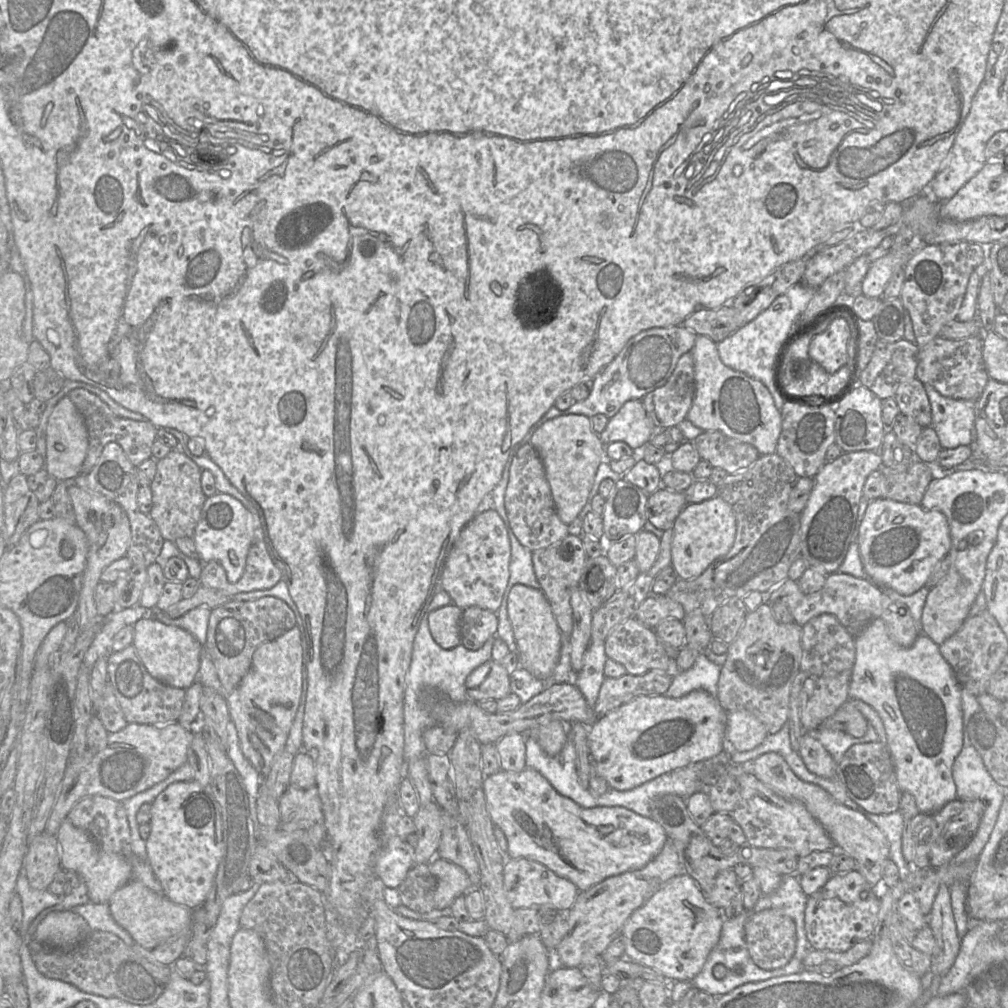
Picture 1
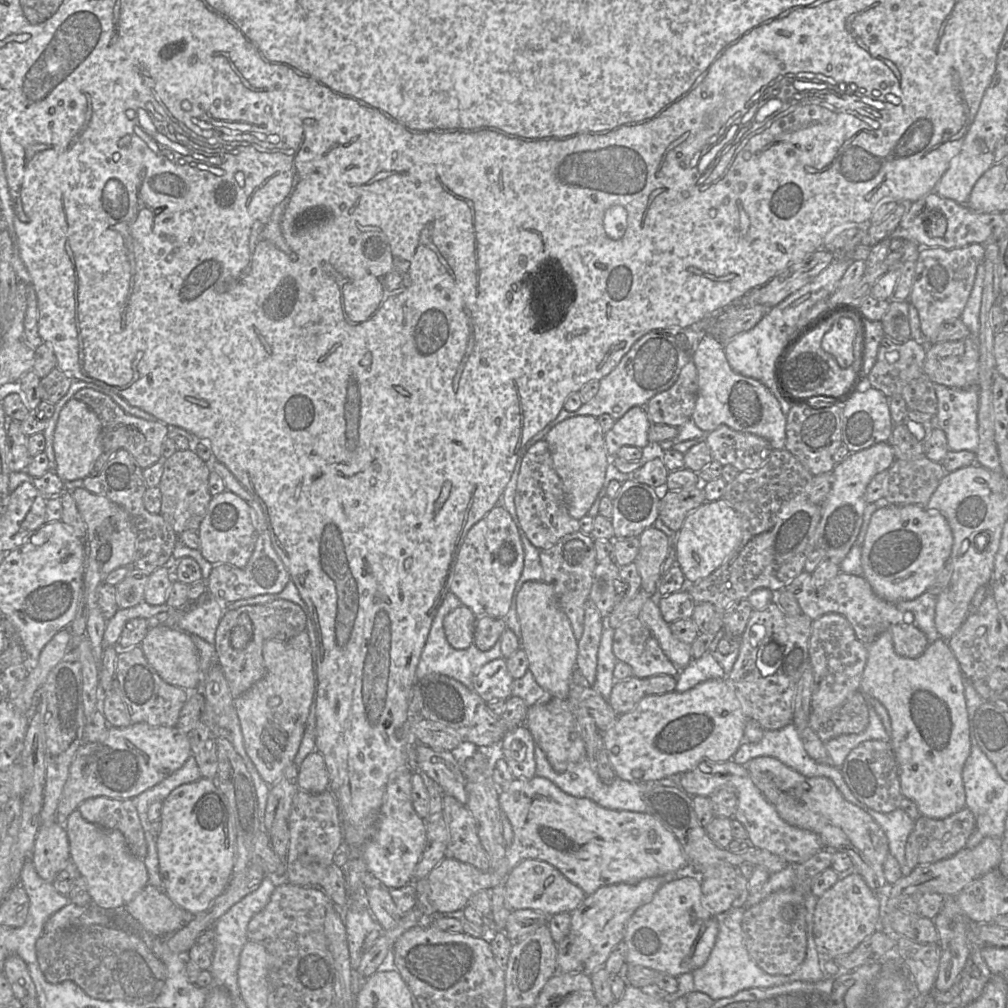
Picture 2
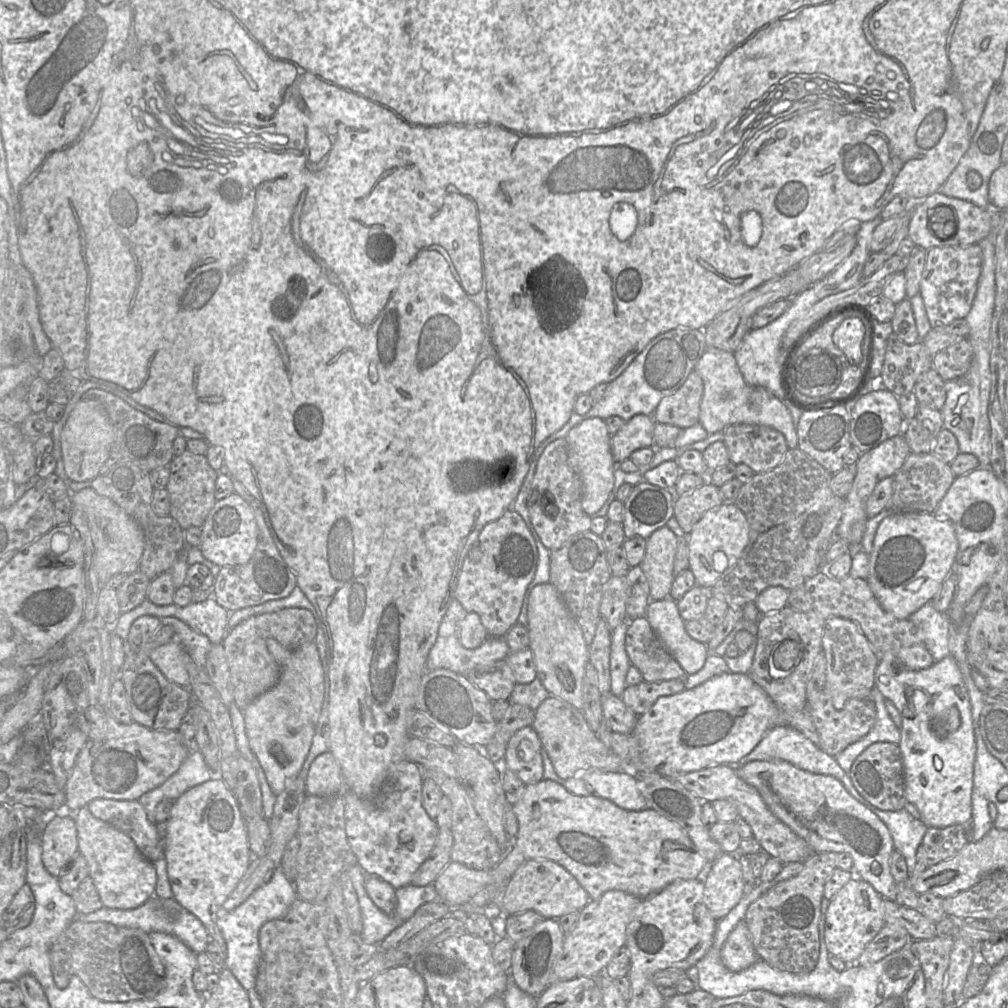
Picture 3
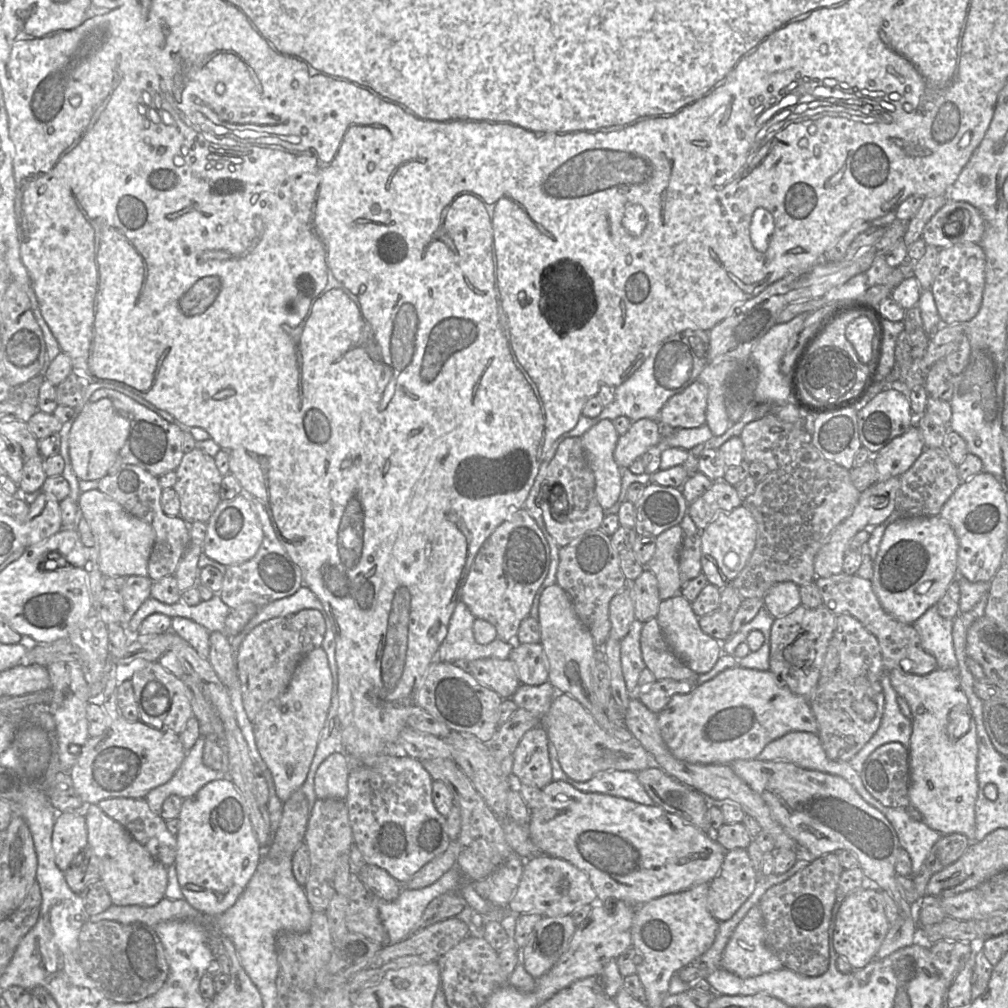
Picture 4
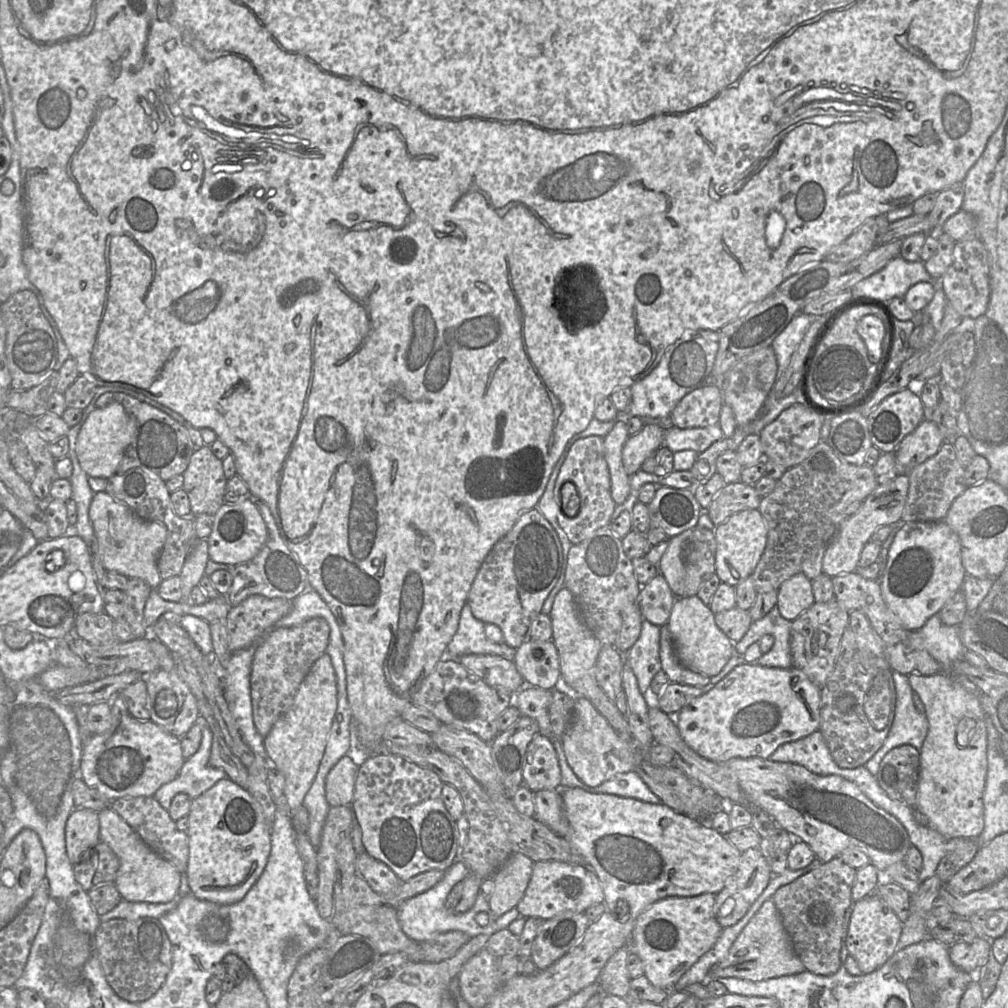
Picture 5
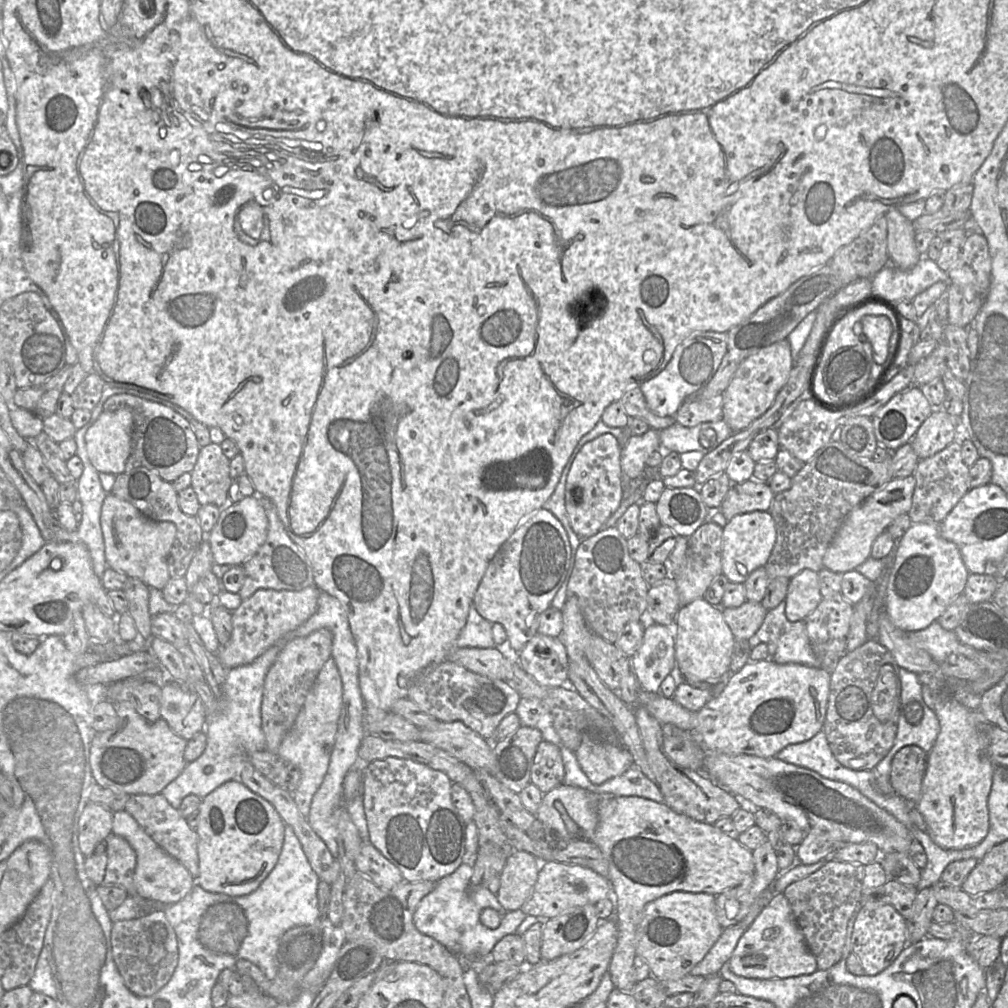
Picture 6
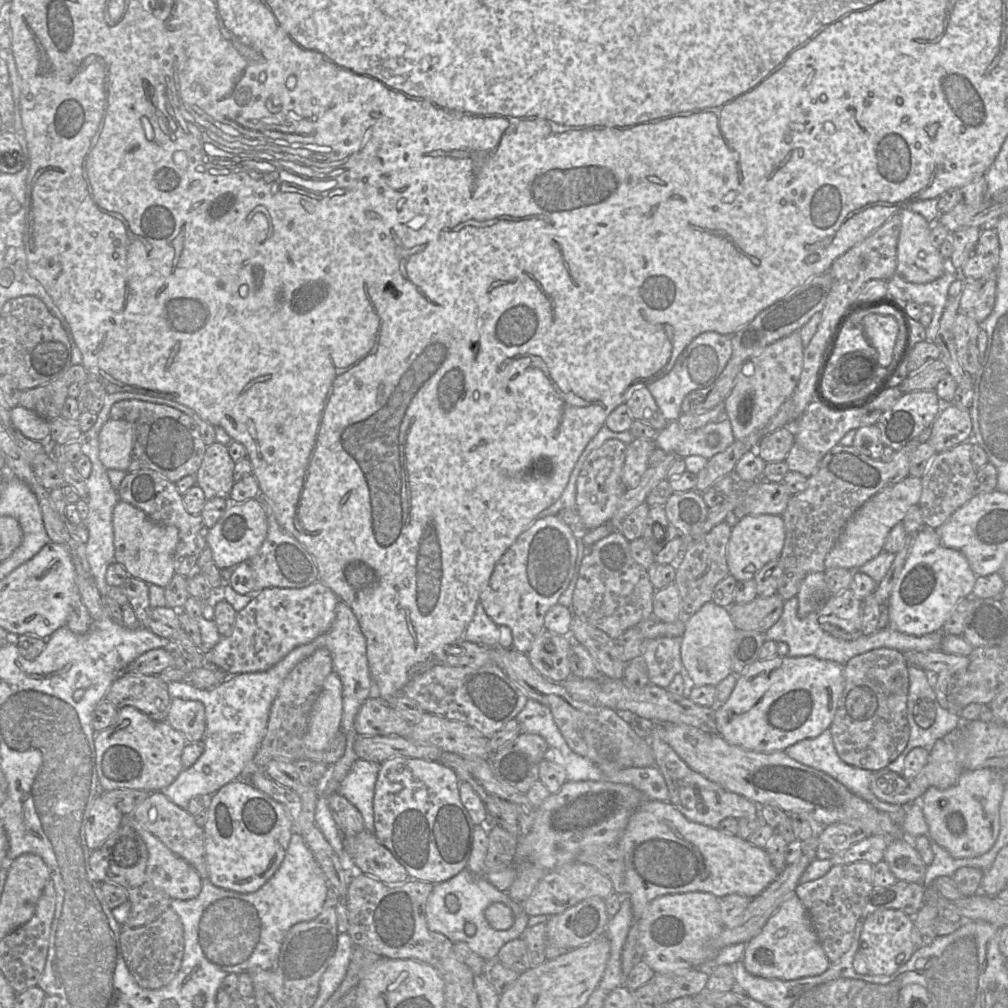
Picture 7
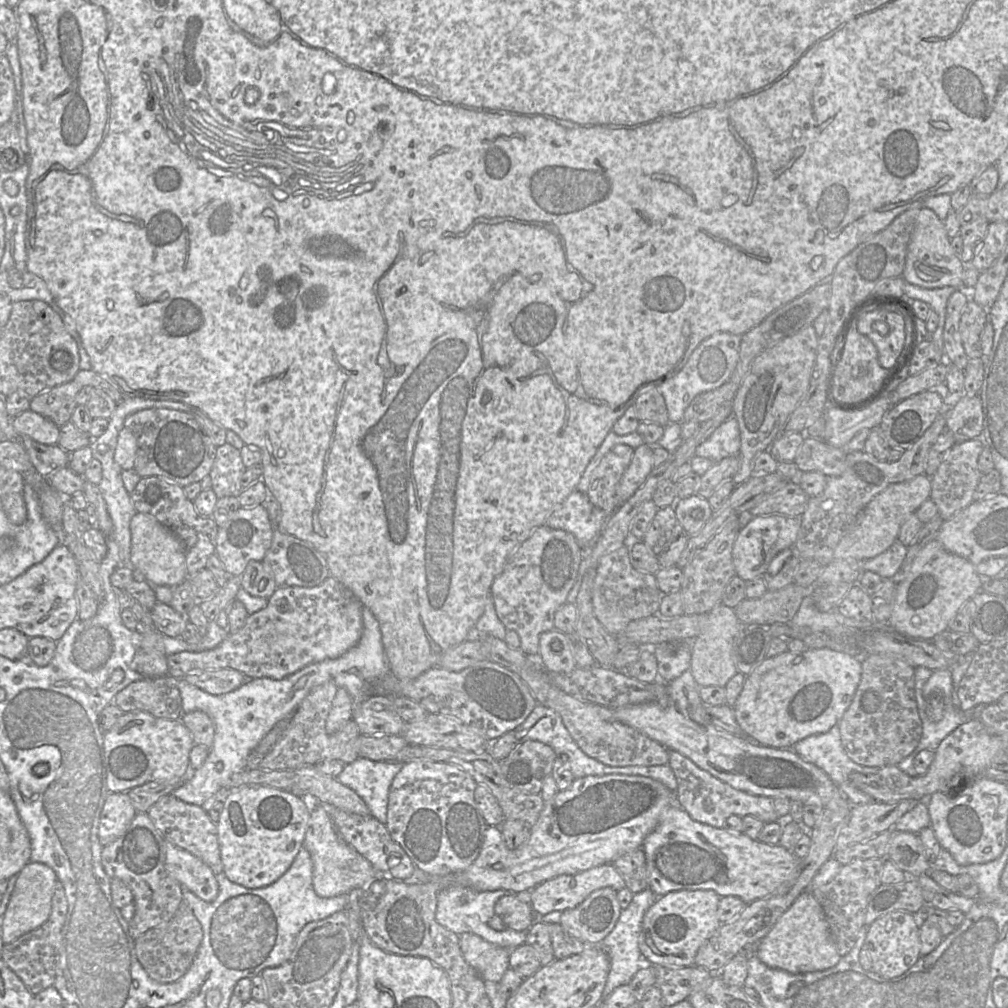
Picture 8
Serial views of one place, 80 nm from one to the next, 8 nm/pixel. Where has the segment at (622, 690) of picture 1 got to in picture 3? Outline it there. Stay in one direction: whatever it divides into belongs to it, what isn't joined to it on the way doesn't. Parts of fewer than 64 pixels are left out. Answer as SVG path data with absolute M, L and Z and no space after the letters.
M684 680L642 681L626 685L620 698L634 713L641 715L647 712L658 698L677 694L683 690L686 690Z

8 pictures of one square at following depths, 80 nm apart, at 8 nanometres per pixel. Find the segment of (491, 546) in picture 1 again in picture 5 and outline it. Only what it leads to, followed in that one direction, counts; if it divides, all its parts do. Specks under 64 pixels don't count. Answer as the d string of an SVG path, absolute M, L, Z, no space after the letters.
M537 508L531 509L520 515L512 529L488 553L471 585L466 604L476 619L497 625L503 633L503 642L516 649L528 639L532 621L541 613L560 576L564 576L565 566L566 555L559 533Z

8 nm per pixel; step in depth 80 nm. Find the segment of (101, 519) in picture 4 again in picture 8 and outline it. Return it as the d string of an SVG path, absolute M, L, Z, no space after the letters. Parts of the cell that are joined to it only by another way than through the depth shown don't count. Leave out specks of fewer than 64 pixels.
M137 512L130 521L129 565L154 586L175 587L187 579L184 547L177 535L149 514Z

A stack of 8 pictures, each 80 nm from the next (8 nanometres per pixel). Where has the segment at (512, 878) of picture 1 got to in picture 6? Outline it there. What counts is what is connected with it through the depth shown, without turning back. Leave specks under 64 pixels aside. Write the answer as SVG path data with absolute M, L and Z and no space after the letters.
M545 861L541 862L534 889L521 909L529 916L553 918L574 907L596 904L609 895L610 882L596 871L581 865Z

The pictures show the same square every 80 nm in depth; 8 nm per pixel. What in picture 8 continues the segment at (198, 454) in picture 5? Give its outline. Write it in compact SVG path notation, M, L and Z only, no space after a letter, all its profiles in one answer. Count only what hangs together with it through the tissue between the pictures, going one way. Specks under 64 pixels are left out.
M228 443L216 447L216 453L207 485L218 498L238 495L243 490L241 477L246 469L240 450Z

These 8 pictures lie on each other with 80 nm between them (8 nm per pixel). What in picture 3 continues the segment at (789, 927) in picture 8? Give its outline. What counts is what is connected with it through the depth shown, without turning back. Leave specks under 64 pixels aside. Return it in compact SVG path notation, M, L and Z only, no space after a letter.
M745 920L740 921L728 936L721 958L725 967L740 972L761 960L753 946Z

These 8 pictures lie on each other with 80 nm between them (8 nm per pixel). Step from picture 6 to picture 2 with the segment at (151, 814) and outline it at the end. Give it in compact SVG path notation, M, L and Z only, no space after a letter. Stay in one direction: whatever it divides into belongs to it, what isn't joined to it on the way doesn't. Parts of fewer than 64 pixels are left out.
M97 797L84 801L77 810L89 823L120 831L131 854L140 859L146 857L145 833L133 800Z

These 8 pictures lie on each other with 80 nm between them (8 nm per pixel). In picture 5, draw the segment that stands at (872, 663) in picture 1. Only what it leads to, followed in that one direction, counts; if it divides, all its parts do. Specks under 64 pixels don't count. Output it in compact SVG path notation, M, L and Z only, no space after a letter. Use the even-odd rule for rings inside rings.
M942 671L933 675L909 674L908 680L914 693L923 704L923 713L928 721L928 732L920 748L920 770L918 791L915 807L929 821L929 826L947 839L976 839L984 829L983 793L987 776L987 729L985 712L980 699L963 688L948 673ZM968 717L975 722L975 727L969 732L969 742L965 747L959 746L956 740L956 730L960 719Z

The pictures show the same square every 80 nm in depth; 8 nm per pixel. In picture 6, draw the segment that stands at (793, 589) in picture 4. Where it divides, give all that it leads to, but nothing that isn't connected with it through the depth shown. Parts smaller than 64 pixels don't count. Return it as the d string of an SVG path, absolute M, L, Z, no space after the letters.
M803 570L790 579L785 602L785 615L791 622L804 620L823 600L818 573Z

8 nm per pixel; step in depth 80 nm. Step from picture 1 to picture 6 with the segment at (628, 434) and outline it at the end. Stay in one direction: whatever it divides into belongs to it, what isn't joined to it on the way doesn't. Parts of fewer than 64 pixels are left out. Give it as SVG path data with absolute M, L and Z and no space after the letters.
M650 428L642 435L628 436L621 452L623 477L629 481L640 481L647 473L646 461L660 448L659 431Z

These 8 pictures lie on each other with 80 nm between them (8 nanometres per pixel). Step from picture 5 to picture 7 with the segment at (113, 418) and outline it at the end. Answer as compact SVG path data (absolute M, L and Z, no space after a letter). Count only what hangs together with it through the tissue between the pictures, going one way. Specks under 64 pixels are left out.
M108 419L99 432L99 459L107 470L127 471L133 446L132 425L123 419Z

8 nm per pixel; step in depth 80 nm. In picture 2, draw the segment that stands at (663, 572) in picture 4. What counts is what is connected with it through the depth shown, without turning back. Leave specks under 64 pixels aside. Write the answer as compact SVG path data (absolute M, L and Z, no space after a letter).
M653 526L645 529L638 538L639 552L634 562L642 579L641 587L657 595L661 566L668 555L669 538Z

